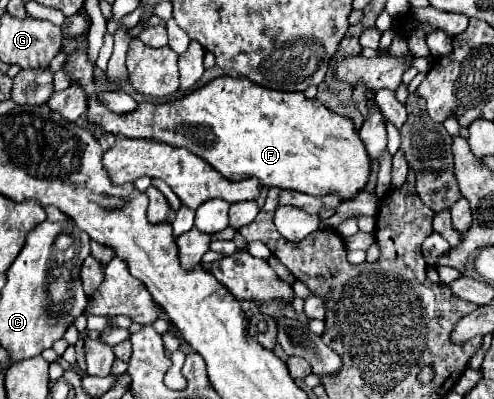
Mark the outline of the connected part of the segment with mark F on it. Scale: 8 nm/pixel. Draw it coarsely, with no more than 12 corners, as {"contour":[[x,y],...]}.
{"contour":[[88,30],[61,51],[106,132],[182,146],[228,180],[356,196],[350,118],[302,92],[214,78],[108,112]]}

